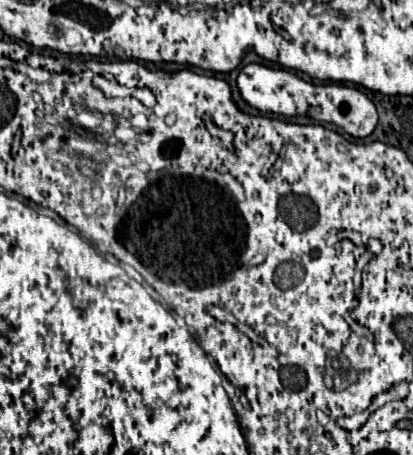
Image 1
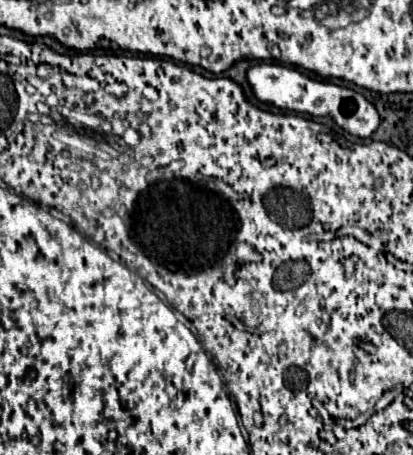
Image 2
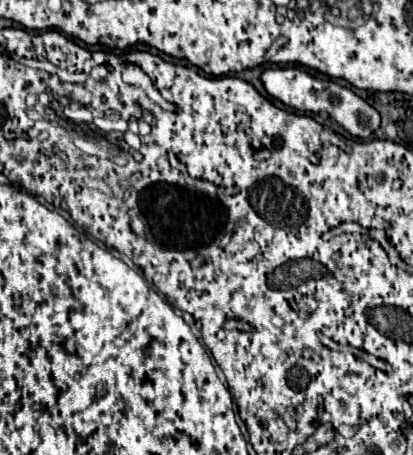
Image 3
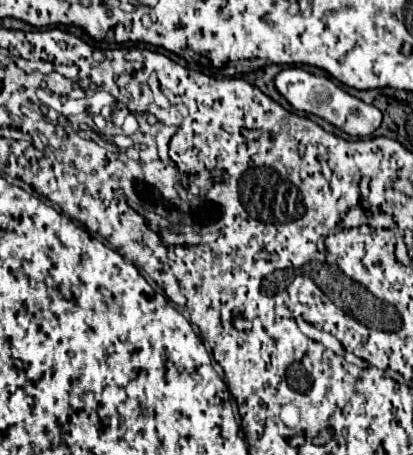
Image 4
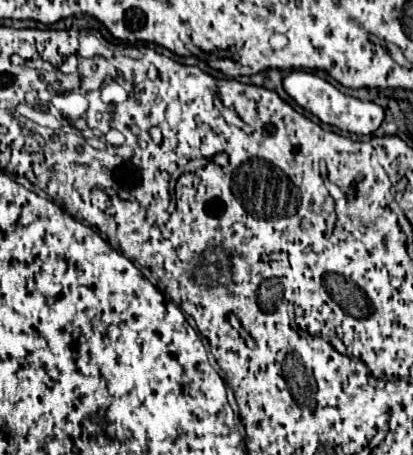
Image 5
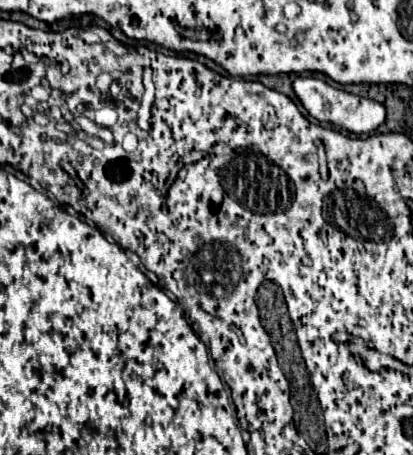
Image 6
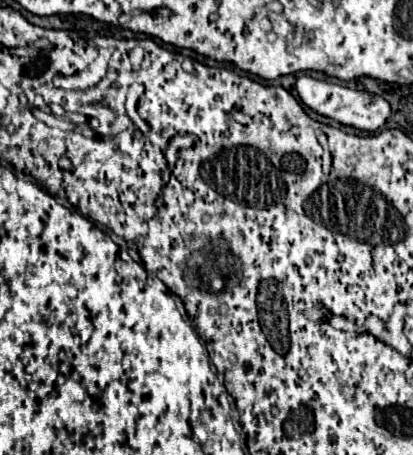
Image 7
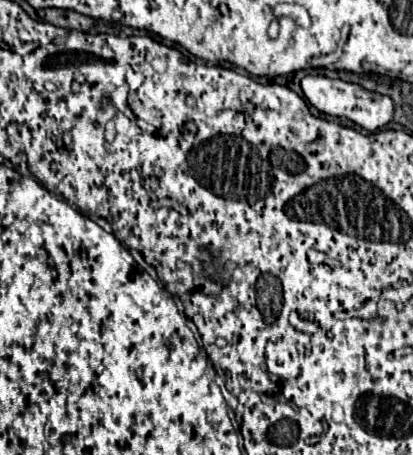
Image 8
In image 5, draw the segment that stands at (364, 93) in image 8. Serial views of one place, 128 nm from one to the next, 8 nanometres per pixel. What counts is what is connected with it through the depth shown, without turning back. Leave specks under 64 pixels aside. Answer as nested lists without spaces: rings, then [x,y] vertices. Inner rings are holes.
[[[294,70],[294,72],[290,72],[290,74],[282,80],[282,86],[284,86],[286,94],[288,94],[298,106],[302,106],[304,110],[308,110],[310,114],[314,114],[314,116],[320,118],[322,122],[340,128],[342,132],[350,132],[350,134],[356,134],[356,136],[370,136],[370,134],[382,124],[382,120],[384,120],[384,110],[382,110],[378,104],[374,104],[374,102],[364,102],[364,100],[352,98],[352,96],[346,96],[346,94],[342,94],[338,88],[334,88],[330,82],[318,78],[316,74]]]

